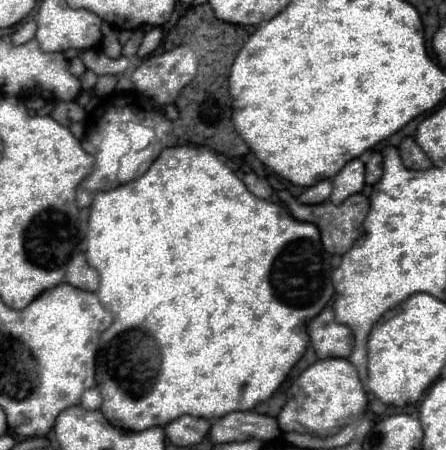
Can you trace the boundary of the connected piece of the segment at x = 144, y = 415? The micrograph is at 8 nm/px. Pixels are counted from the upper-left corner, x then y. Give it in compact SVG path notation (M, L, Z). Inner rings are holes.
M204 146L166 148L144 176L122 184L116 190L98 192L90 206L86 244L86 260L100 274L100 288L96 292L96 298L100 298L100 304L104 304L104 308L116 316L112 326L102 334L100 350L96 356L96 382L102 394L100 412L112 426L124 430L140 432L152 426L164 426L184 414L204 416L206 420L212 420L234 410L252 410L258 404L266 402L286 380L292 366L302 358L310 338L308 322L324 310L334 294L318 228L310 222L296 220L284 204L262 200L250 194L244 182L226 164L222 164L214 152Z

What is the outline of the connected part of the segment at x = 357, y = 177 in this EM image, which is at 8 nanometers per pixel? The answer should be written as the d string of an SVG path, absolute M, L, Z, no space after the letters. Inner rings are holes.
M350 160L334 178L332 178L332 204L342 204L348 196L362 192L364 188L364 162L362 160Z

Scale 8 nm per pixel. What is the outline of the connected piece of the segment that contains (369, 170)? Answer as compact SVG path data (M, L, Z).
M372 152L372 156L366 162L366 184L373 186L376 180L380 180L383 175L383 157L380 152Z

